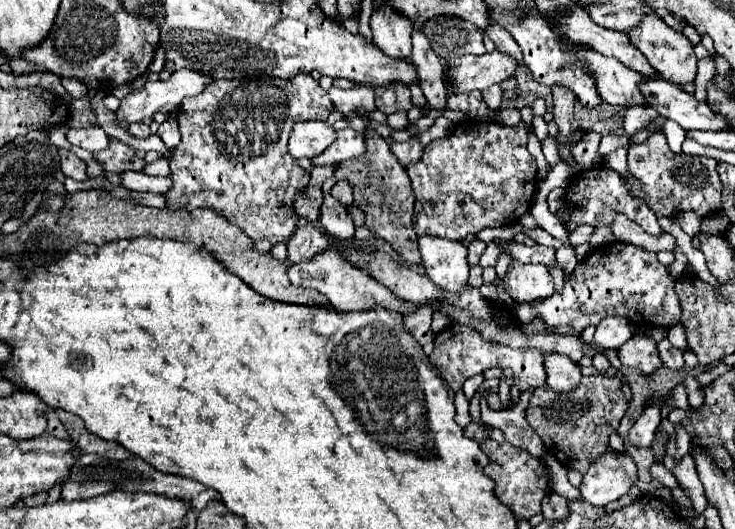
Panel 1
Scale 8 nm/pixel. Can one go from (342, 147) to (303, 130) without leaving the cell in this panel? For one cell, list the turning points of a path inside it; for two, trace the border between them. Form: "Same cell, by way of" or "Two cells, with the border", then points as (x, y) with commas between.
Two cells, with the border (312, 159), (320, 155), (320, 153), (323, 153), (334, 142), (334, 139), (336, 138), (336, 132)

